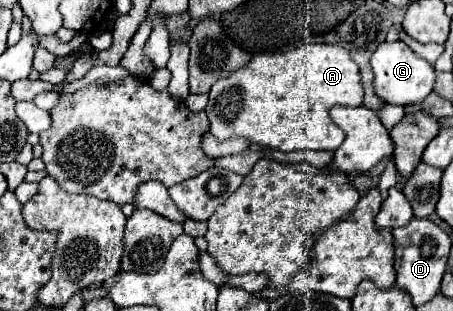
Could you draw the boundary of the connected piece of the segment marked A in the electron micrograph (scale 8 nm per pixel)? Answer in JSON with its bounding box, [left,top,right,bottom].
[206,43,362,151]

